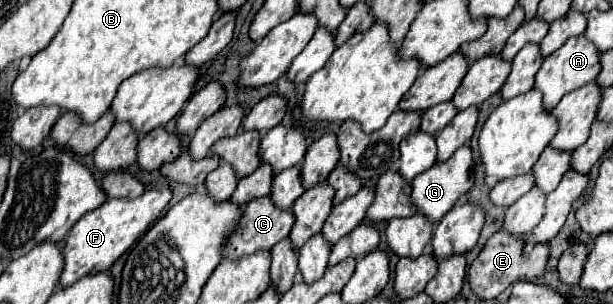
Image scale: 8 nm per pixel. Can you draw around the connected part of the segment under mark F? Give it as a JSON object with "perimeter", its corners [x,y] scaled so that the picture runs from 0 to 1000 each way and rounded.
{"perimeter":[[[240,622],[233,641],[220,655],[178,655],[165,681],[135,707],[119,753],[113,760],[103,813],[106,878],[100,898],[96,944],[116,938],[129,924],[129,911],[152,905],[162,891],[178,891],[181,872],[217,806],[230,786],[230,773],[259,720],[263,694],[279,661],[279,628],[266,622]]]}

